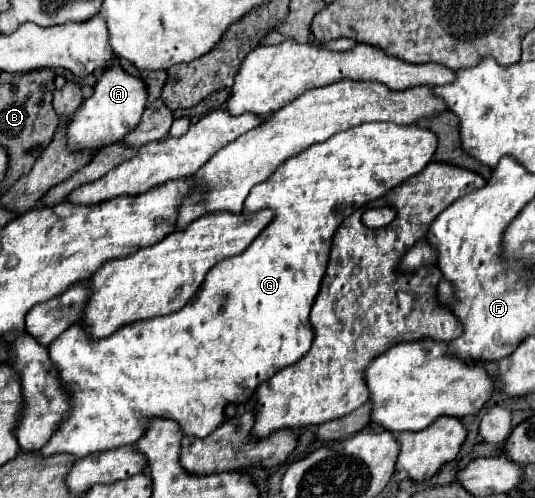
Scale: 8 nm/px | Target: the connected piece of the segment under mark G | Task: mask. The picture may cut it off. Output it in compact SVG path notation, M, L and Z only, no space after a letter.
M393 122L361 124L313 144L293 160L281 164L281 168L269 176L271 180L251 188L243 212L255 214L269 208L275 212L275 218L245 252L221 260L207 272L193 300L179 312L125 324L111 336L95 342L91 342L79 324L67 328L51 344L51 362L57 366L61 382L71 390L73 412L39 454L73 454L83 458L93 452L135 444L145 434L151 418L175 420L189 436L209 436L209 432L225 422L227 404L247 402L261 382L309 352L315 338L309 312L327 268L333 234L341 222L357 208L385 198L389 190L401 186L417 172L423 172L435 150L437 136L431 130L415 124L397 126Z

